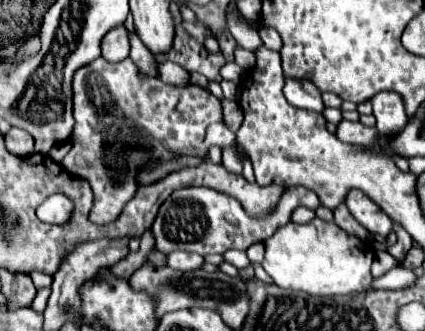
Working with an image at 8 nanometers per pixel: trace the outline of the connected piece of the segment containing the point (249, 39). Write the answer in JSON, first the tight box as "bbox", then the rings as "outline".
{"bbox":[227,17,263,51],"outline":[[[229,17],[227,27],[229,27],[231,35],[237,39],[237,43],[239,43],[243,49],[257,51],[259,47],[263,47],[263,41],[261,41],[259,33],[253,31],[253,29],[249,29],[249,27],[245,27],[245,23],[237,21],[237,17]]]}

